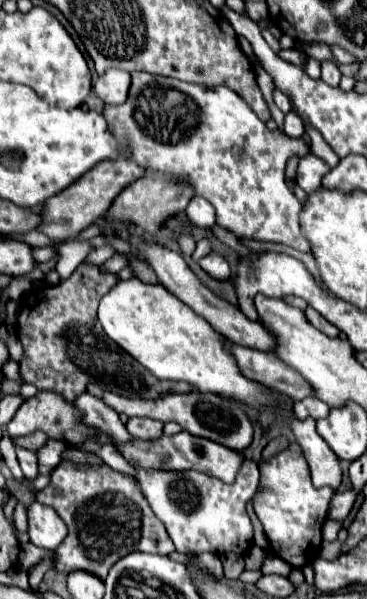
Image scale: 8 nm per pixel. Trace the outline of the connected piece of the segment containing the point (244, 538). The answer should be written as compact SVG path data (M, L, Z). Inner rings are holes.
M244 458L238 476L232 484L226 484L214 476L188 470L188 472L162 472L136 468L144 496L154 514L166 526L174 546L182 554L244 554L252 546L252 522L246 512L246 502L258 488L258 466L254 460Z

